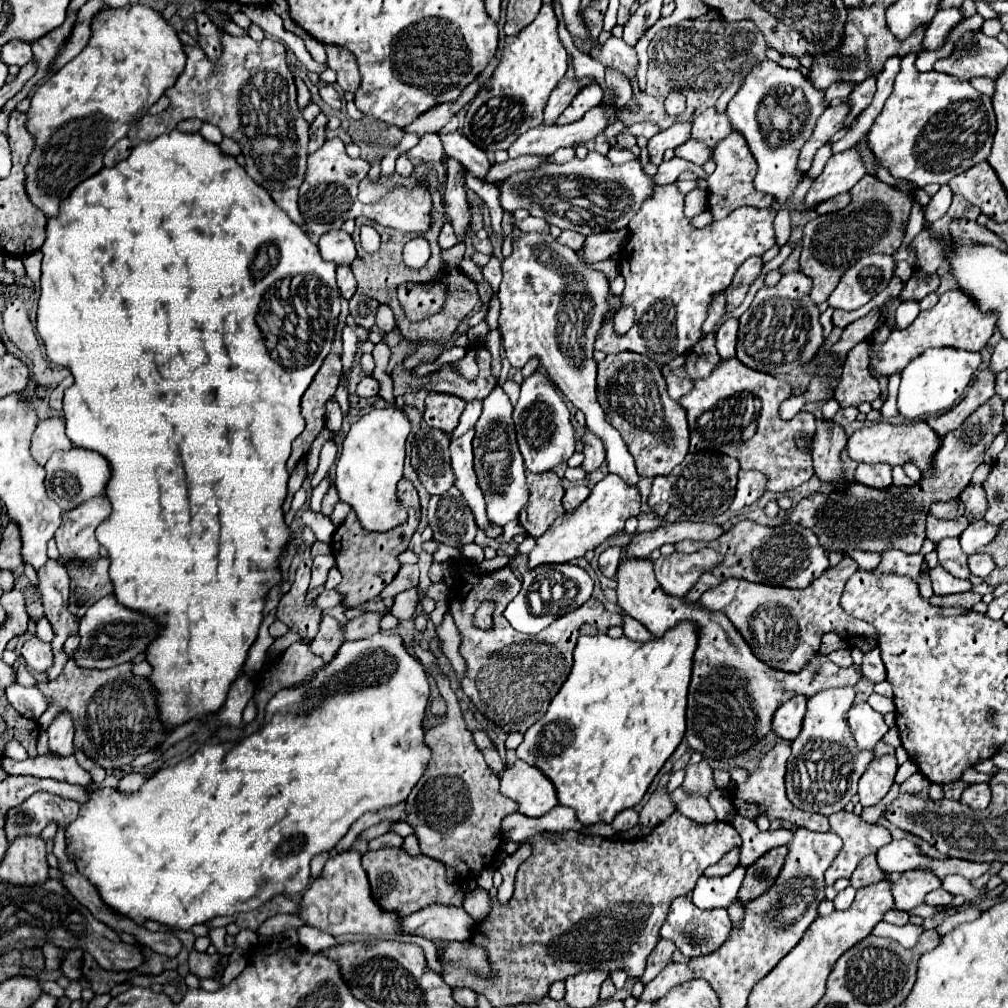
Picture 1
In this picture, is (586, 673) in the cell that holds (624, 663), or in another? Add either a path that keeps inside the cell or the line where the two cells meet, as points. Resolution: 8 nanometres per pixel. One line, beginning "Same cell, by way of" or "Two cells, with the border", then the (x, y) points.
Same cell, by way of (606, 654)

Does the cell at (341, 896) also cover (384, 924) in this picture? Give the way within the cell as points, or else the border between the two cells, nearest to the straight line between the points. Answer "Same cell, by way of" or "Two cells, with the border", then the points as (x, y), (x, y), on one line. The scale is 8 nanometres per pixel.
Same cell, by way of (359, 913)

